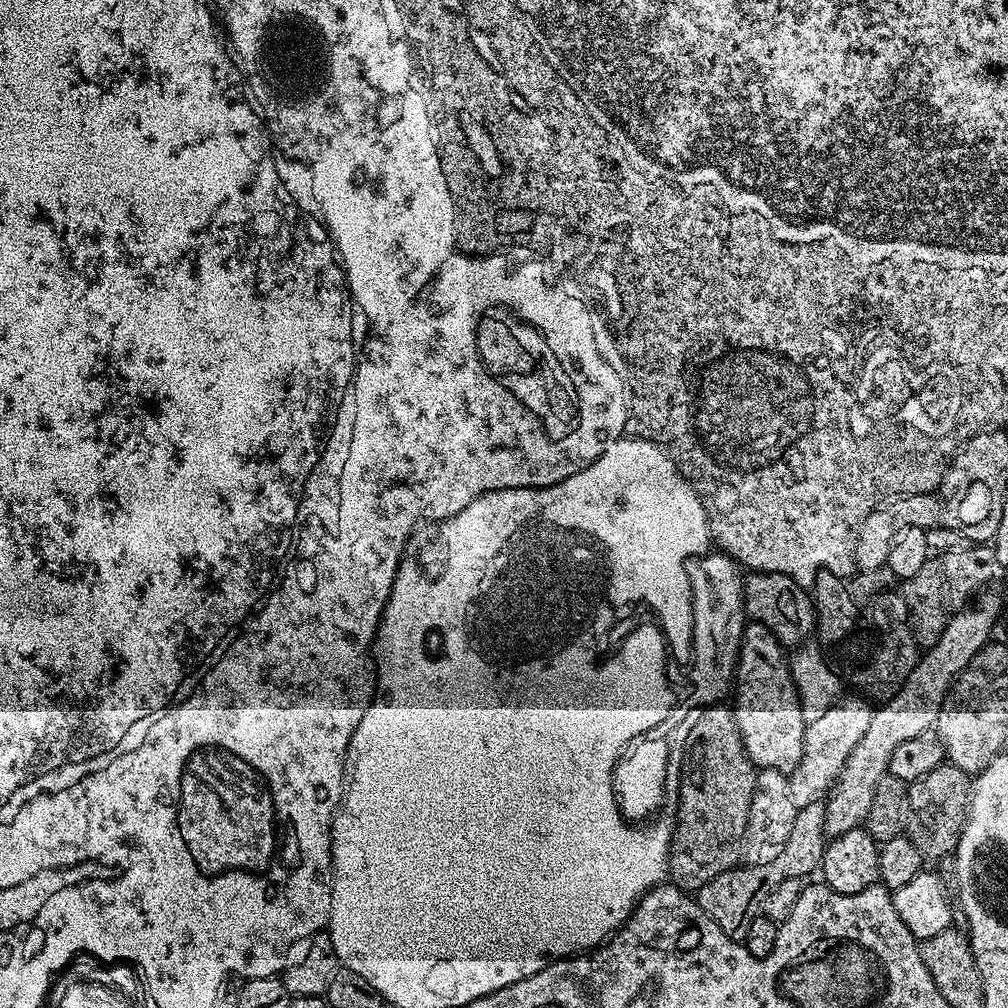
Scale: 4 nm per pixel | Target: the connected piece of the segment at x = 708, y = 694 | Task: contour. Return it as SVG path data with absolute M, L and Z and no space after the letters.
M719 550L709 551L707 554L688 561L688 581L692 591L692 613L694 626L692 627L692 700L696 706L719 704L725 699L724 695L731 693L736 679L736 659L740 656L740 640L744 636L746 617L744 614L744 582L745 573L741 565L731 556L725 556Z

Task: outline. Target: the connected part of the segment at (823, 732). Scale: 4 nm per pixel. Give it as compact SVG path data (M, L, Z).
M845 698L832 705L821 718L811 720L805 725L802 760L788 777L790 795L798 810L819 803L831 791L845 766L846 758L870 726L874 711L871 703L867 699Z

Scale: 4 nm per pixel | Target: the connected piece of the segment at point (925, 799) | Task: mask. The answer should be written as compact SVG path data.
M947 762L926 774L926 778L918 778L918 782L908 785L906 824L914 846L918 846L920 853L929 861L940 860L943 856L951 857L955 853L964 829L964 819L968 817L969 795L969 773L958 770L958 766Z

